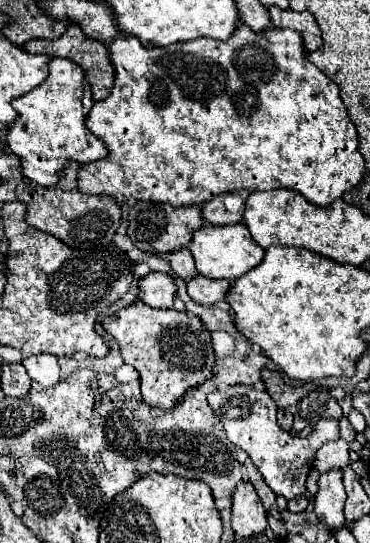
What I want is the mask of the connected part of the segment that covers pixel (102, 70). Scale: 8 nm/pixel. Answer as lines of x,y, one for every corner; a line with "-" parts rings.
72,23
72,25
66,29
66,33
64,33
60,39
56,39
56,41
32,39
30,43
24,45
24,49
26,49
28,53
46,53
46,55
52,55
52,57
66,57
66,59
72,59
76,65
84,67
86,77
88,77
88,81
90,81
90,85
92,85
92,99
94,99
94,101
102,101
102,99
106,99
106,97
110,95
112,83
114,83
114,75
116,75
116,71
114,71
114,67
112,67
112,63
110,63
110,51
106,49
104,43
86,37
84,31
80,29
80,25

